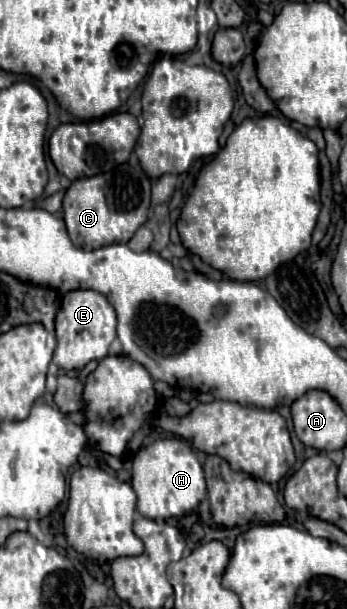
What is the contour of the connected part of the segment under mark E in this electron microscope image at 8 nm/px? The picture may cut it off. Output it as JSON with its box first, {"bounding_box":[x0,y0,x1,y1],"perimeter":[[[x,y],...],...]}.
{"bounding_box":[54,290,116,370],"perimeter":[[[74,290],[62,300],[62,308],[56,314],[56,340],[54,362],[62,370],[80,370],[90,360],[100,360],[108,354],[108,346],[116,338],[116,312],[96,290]]]}

